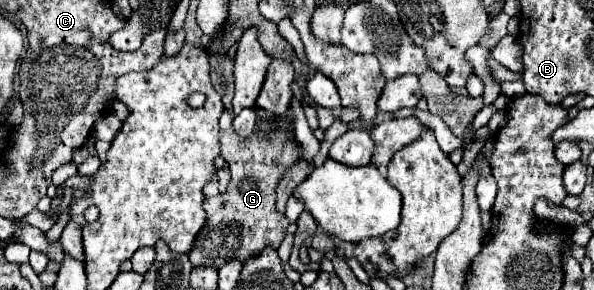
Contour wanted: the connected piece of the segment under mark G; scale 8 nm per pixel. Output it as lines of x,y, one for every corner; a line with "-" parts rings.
223,111
219,119
219,139
221,139
221,157
227,161
231,171
229,187
223,195
203,201
207,213
207,225
195,237
195,249
189,251
193,267
223,267
231,259
247,263
249,257
259,255
265,247
279,249
279,243
287,235
289,219
277,211
275,191
285,173
299,161
299,145
291,139
287,129
277,131
259,131
249,137
239,137
233,129
233,117

